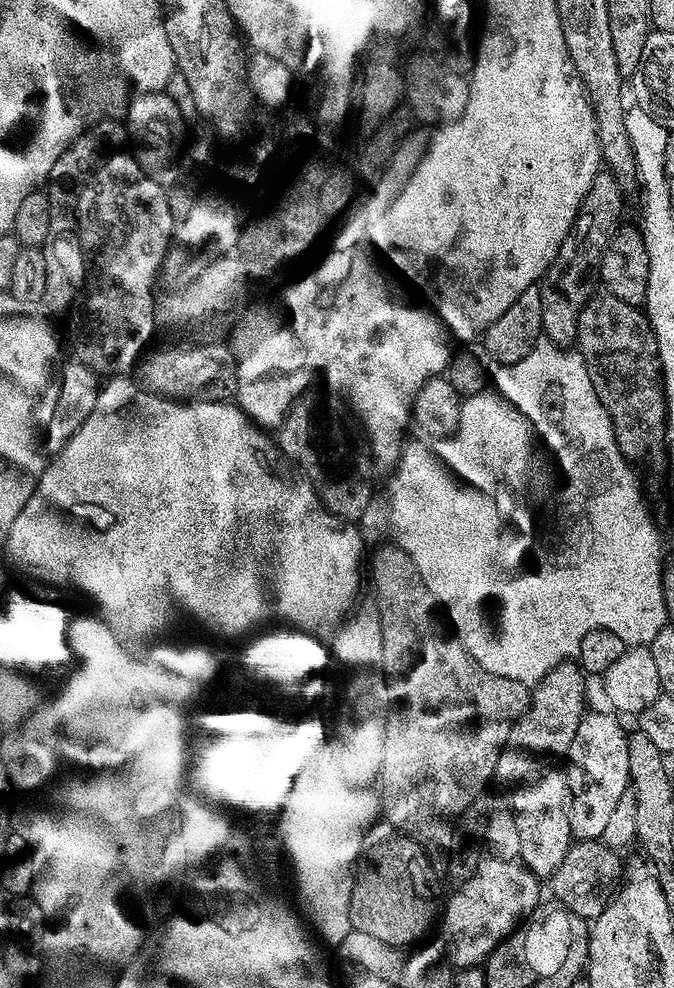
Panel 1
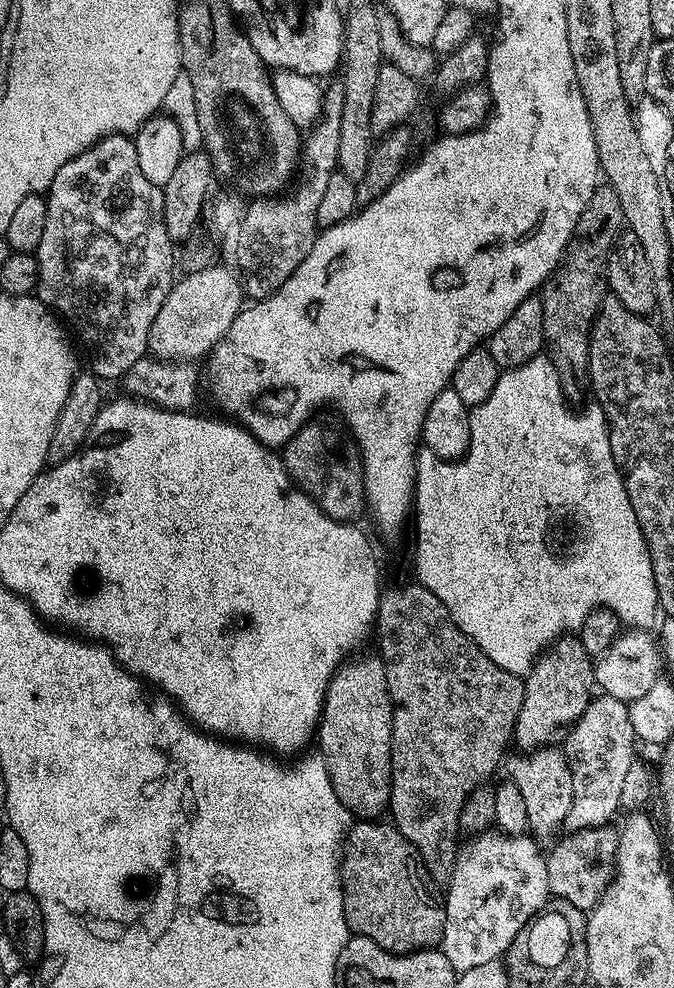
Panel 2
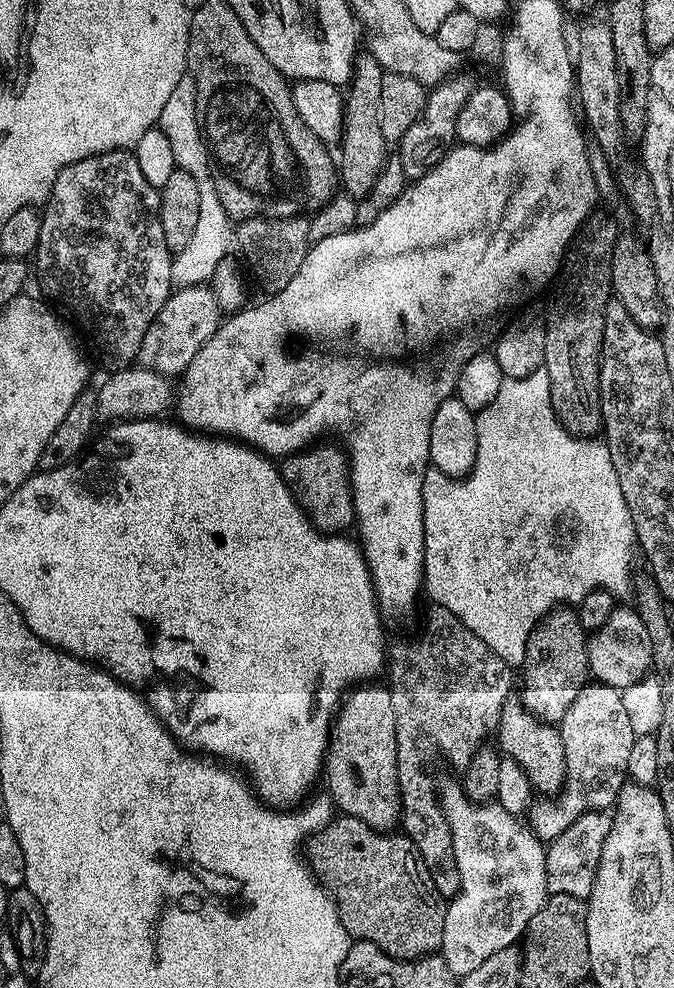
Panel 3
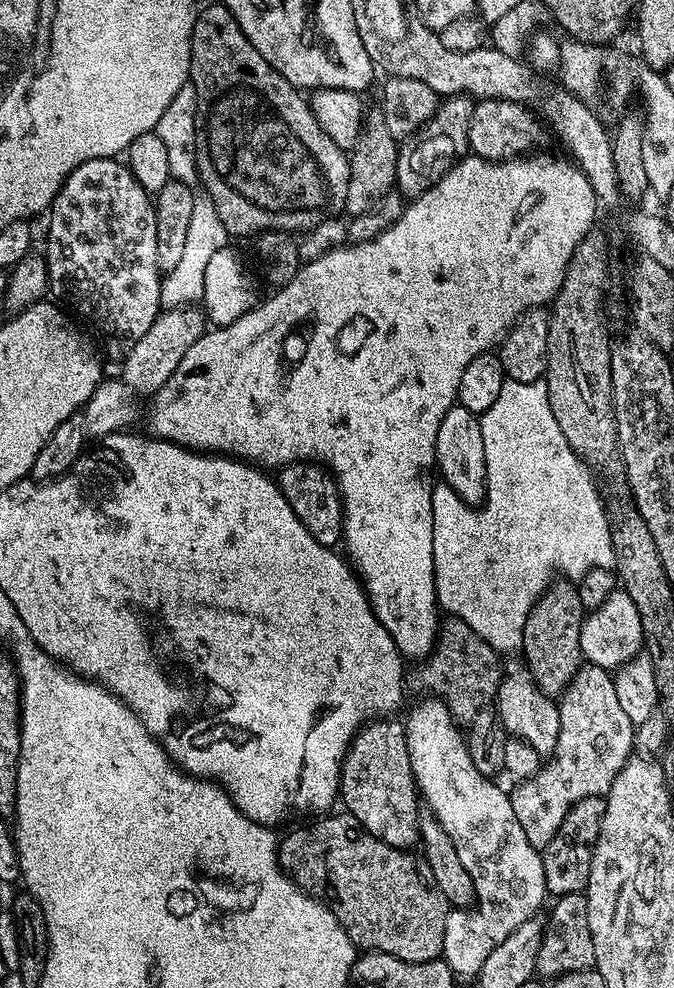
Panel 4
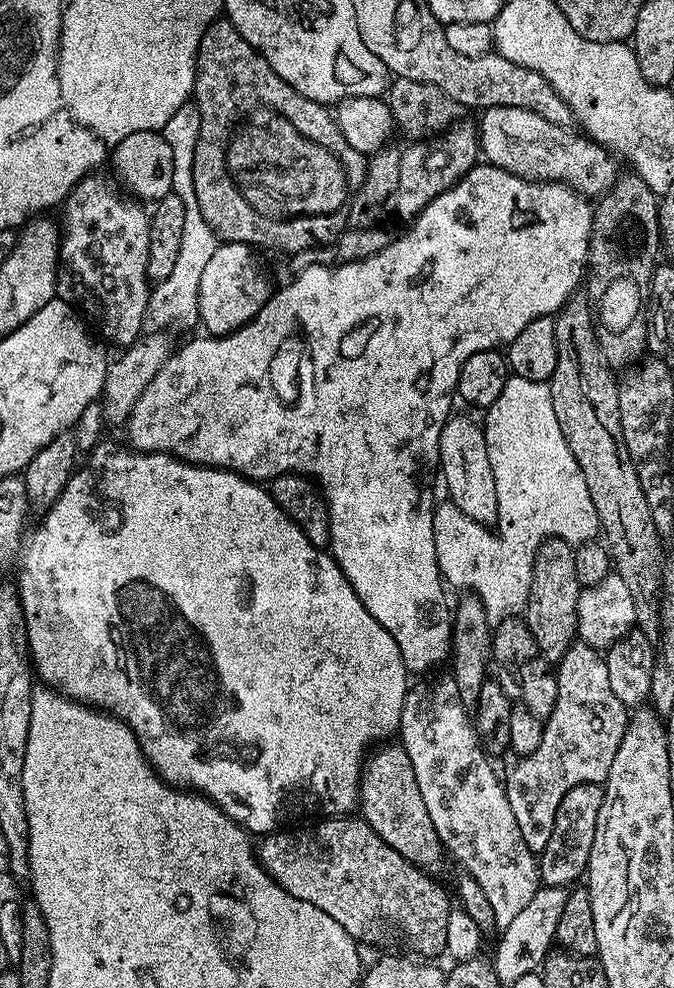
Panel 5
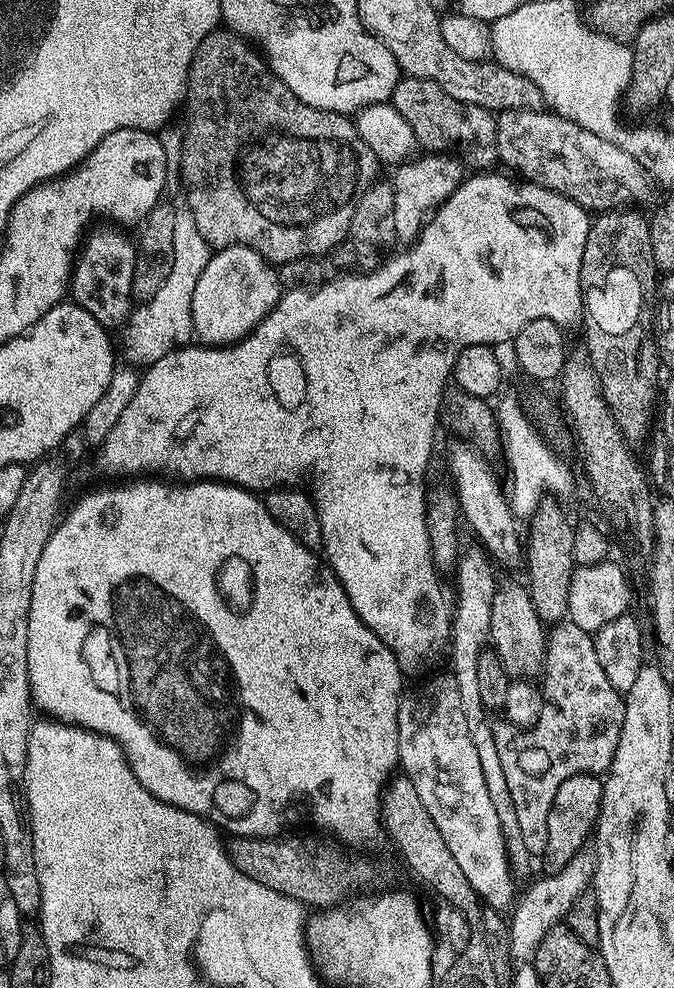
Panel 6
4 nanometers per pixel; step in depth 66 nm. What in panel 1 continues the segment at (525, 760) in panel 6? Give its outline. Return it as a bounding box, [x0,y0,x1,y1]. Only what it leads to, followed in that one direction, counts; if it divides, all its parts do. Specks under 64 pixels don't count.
[566,711,630,841]

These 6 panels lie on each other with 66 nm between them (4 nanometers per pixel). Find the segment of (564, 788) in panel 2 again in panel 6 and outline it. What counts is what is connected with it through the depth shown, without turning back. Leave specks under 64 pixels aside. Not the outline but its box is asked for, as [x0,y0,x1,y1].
[488,583,548,678]

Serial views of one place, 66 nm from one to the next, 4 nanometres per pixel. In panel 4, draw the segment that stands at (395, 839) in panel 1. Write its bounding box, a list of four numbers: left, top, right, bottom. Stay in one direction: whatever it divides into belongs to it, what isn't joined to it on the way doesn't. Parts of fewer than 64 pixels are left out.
[278,810,450,964]

